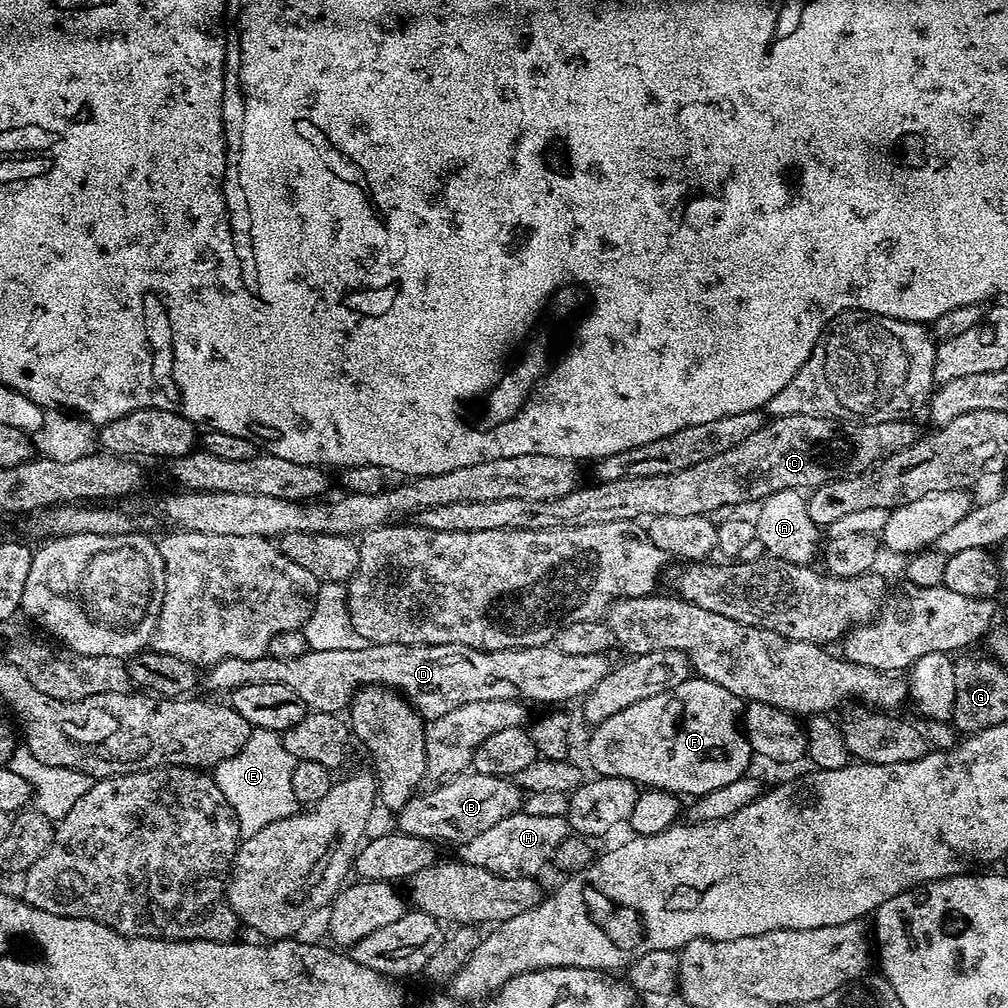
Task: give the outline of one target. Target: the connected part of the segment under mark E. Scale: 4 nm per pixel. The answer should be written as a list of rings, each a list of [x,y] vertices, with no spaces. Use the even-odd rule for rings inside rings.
[[[258,728],[234,758],[216,765],[216,785],[226,794],[226,802],[234,806],[241,837],[253,836],[264,826],[270,826],[270,822],[296,815],[298,805],[290,782],[296,761],[290,750],[286,750],[281,733]]]

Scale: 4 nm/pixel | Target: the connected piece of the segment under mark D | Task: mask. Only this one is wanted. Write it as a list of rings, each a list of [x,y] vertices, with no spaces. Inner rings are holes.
[[[364,644],[363,646],[338,646],[334,650],[309,650],[306,654],[302,654],[302,658],[274,658],[273,656],[259,656],[258,658],[222,658],[222,662],[211,665],[203,673],[202,684],[206,689],[212,692],[224,692],[230,694],[238,686],[259,686],[262,682],[274,682],[278,686],[286,686],[290,690],[294,690],[294,694],[298,694],[298,698],[302,698],[305,709],[314,712],[330,712],[340,714],[351,705],[352,695],[357,688],[363,688],[366,684],[379,684],[381,688],[394,688],[421,716],[425,721],[434,718],[442,718],[442,714],[450,714],[450,710],[458,710],[458,706],[466,706],[470,702],[498,702],[499,700],[519,700],[521,702],[529,702],[533,700],[536,704],[548,704],[544,706],[560,706],[563,700],[576,700],[587,696],[590,690],[594,690],[594,686],[598,686],[598,682],[602,682],[602,678],[606,678],[606,674],[614,667],[613,661],[608,661],[609,657],[603,652],[598,654],[562,654],[562,650],[558,650],[552,644],[543,644],[542,646],[530,646],[529,648],[511,648],[510,650],[494,650],[487,652],[486,650],[474,650],[470,646],[458,646],[457,644]]]

